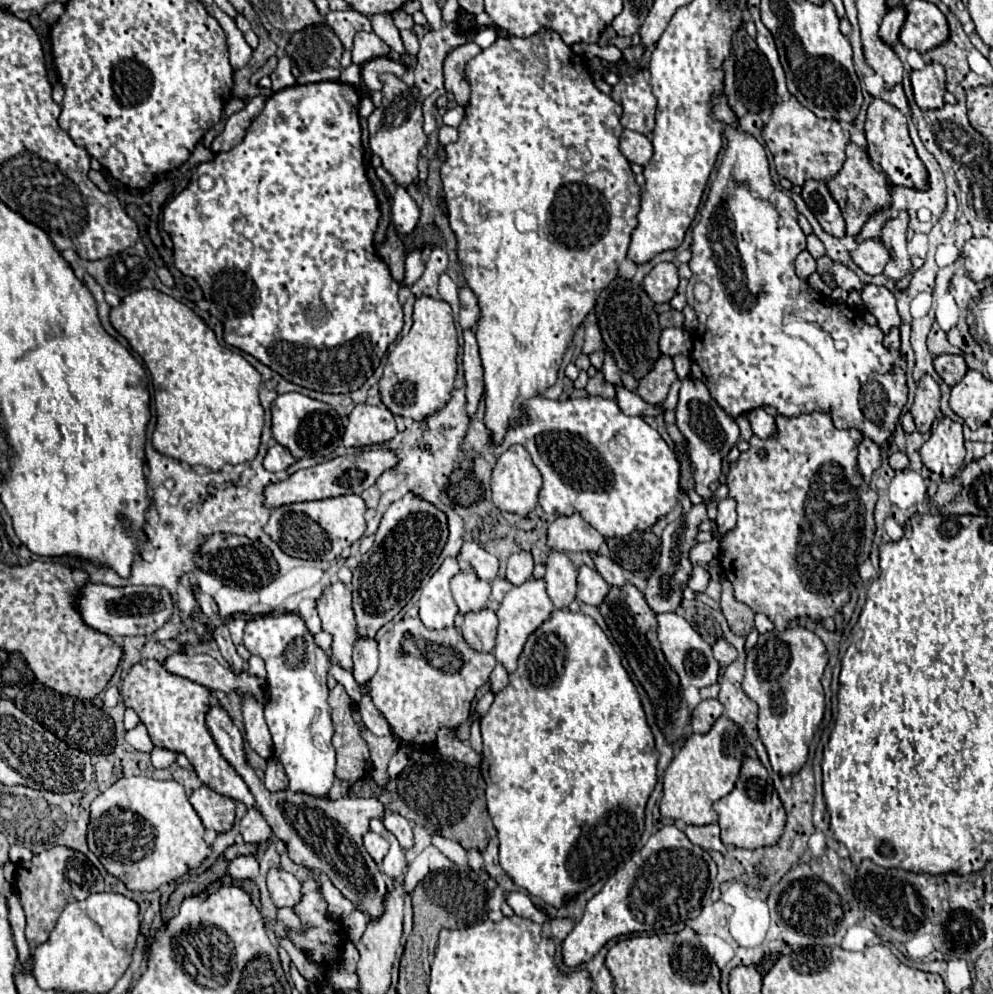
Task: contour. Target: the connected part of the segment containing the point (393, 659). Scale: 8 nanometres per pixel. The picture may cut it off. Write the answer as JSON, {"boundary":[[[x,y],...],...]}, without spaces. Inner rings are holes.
{"boundary":[[[403,618],[379,640],[379,668],[371,680],[371,698],[399,742],[429,752],[441,728],[455,730],[469,720],[471,700],[493,668],[495,656],[469,646],[455,626],[429,630],[419,618]]]}

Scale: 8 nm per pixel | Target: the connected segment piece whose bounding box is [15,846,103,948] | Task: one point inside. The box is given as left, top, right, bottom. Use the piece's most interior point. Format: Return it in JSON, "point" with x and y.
{"point":[49,881]}

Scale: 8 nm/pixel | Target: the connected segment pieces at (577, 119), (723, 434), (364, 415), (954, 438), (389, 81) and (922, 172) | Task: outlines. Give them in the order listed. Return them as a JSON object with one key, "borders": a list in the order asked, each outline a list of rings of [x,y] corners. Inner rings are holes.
{"borders":[[[[541,32],[541,36],[529,36],[529,38],[499,38],[493,46],[483,50],[479,56],[475,56],[467,66],[467,78],[471,84],[471,100],[465,108],[465,118],[459,124],[459,140],[455,144],[445,146],[447,148],[447,160],[441,166],[441,182],[443,192],[449,206],[449,224],[451,230],[457,236],[457,256],[463,268],[463,278],[467,280],[469,288],[479,300],[481,318],[477,322],[477,342],[479,342],[479,354],[483,364],[483,398],[485,398],[485,428],[491,432],[493,444],[501,444],[507,430],[513,426],[529,424],[529,410],[527,400],[541,396],[549,386],[555,384],[557,372],[561,368],[561,360],[571,346],[573,334],[585,320],[585,316],[593,310],[597,300],[597,290],[603,290],[619,270],[619,264],[627,258],[631,234],[637,228],[637,212],[639,212],[639,186],[635,182],[635,174],[631,172],[631,166],[627,158],[619,152],[619,136],[623,132],[619,118],[621,118],[621,106],[613,102],[607,94],[599,92],[585,70],[583,58],[579,54],[573,54],[569,46],[563,44],[563,40],[555,32]],[[573,144],[583,144],[591,152],[591,160],[581,166],[573,168],[567,162],[567,152]],[[525,210],[527,214],[537,214],[539,226],[537,232],[519,232],[515,228],[515,212]]],[[[691,376],[683,378],[683,386],[679,390],[679,404],[677,404],[677,428],[683,432],[683,436],[689,442],[689,454],[691,462],[695,466],[695,492],[705,498],[705,502],[711,496],[709,484],[719,480],[721,476],[721,460],[727,456],[731,446],[735,446],[739,438],[739,426],[731,416],[721,410],[715,400],[709,396],[709,390],[701,380],[693,380]]],[[[357,404],[349,414],[349,422],[345,428],[343,442],[345,446],[369,446],[369,444],[383,444],[397,434],[393,414],[383,406],[373,404]]],[[[949,418],[939,422],[937,428],[931,432],[931,438],[921,448],[923,464],[931,472],[941,474],[945,480],[949,480],[961,468],[963,458],[965,458],[965,446],[963,446],[961,424]]],[[[381,74],[379,80],[383,84],[383,104],[369,116],[371,150],[381,156],[383,168],[393,174],[397,184],[409,186],[413,180],[417,180],[419,152],[429,140],[423,132],[423,98],[417,86],[407,86],[395,74]]],[[[875,98],[867,108],[865,136],[867,136],[867,154],[869,154],[869,158],[883,166],[883,170],[889,176],[891,184],[925,188],[925,176],[927,176],[925,164],[917,156],[915,146],[913,146],[913,142],[909,138],[907,120],[897,108],[883,102],[881,98]]]]}

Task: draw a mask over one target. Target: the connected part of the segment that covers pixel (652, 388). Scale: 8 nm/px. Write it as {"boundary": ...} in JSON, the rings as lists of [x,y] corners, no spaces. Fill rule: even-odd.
{"boundary":[[[661,356],[661,360],[657,360],[655,368],[649,372],[649,376],[645,376],[645,380],[641,380],[639,384],[639,396],[649,402],[649,404],[657,404],[663,402],[671,382],[677,378],[675,370],[673,370],[673,362],[669,356]]]}

